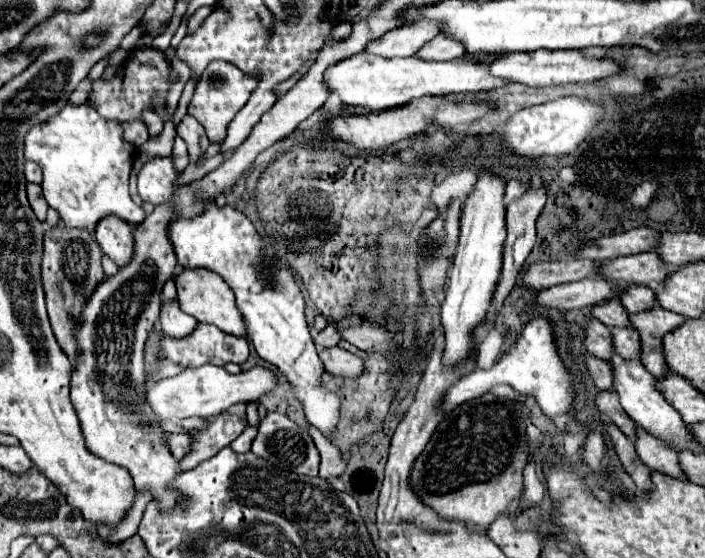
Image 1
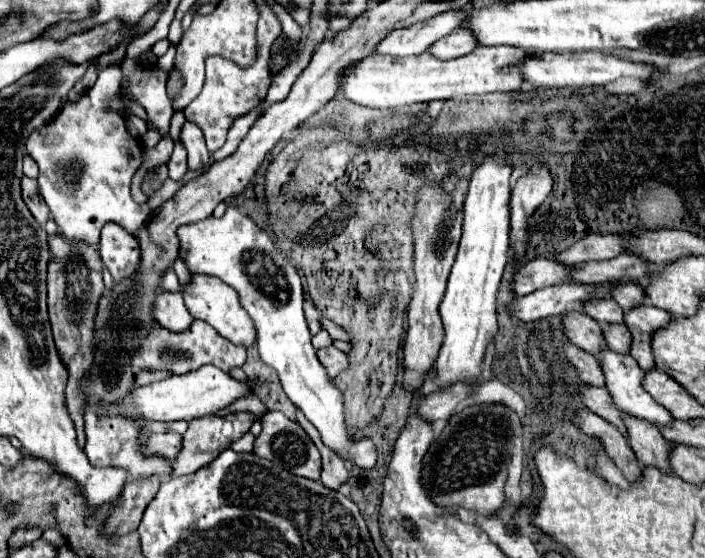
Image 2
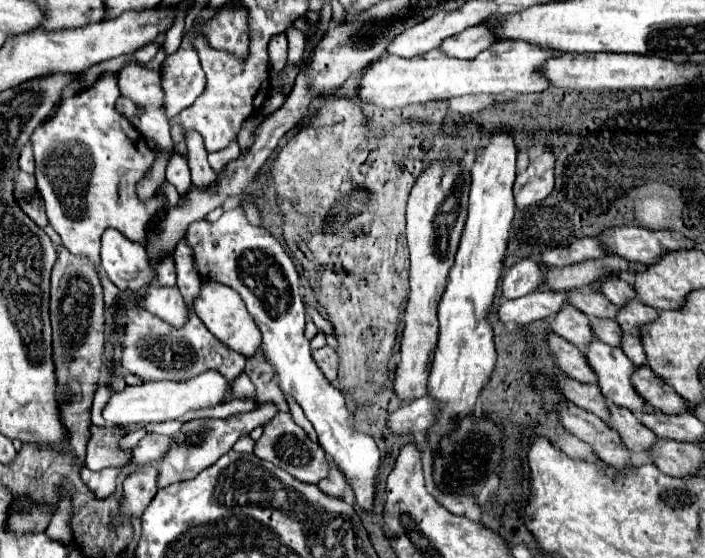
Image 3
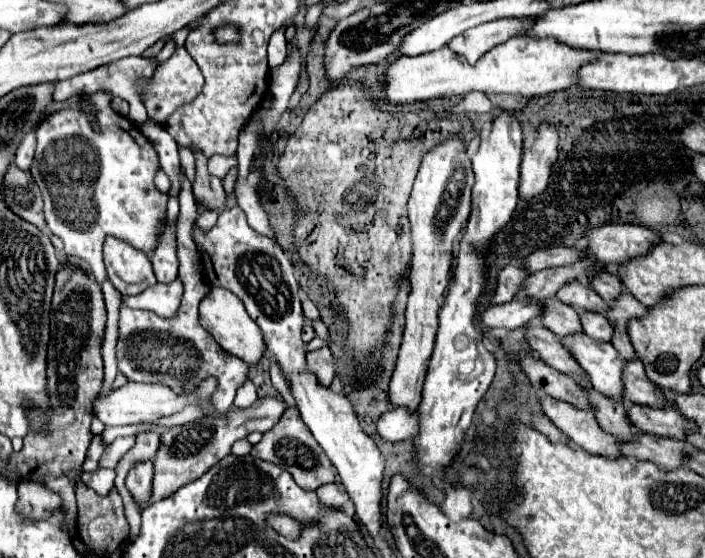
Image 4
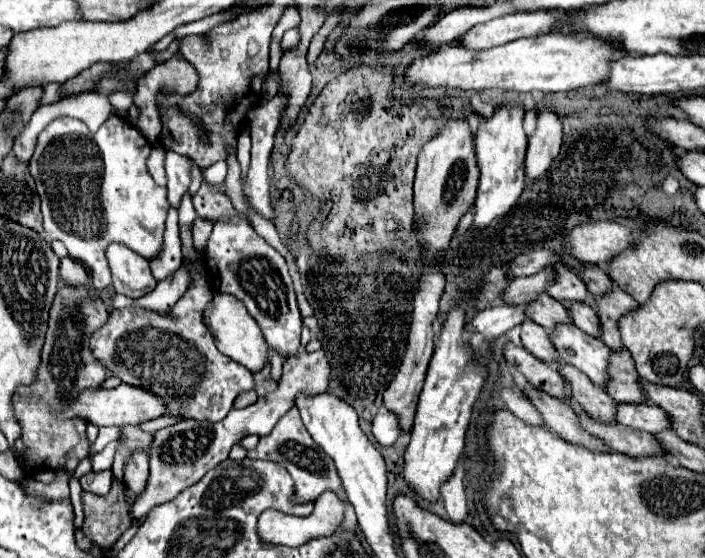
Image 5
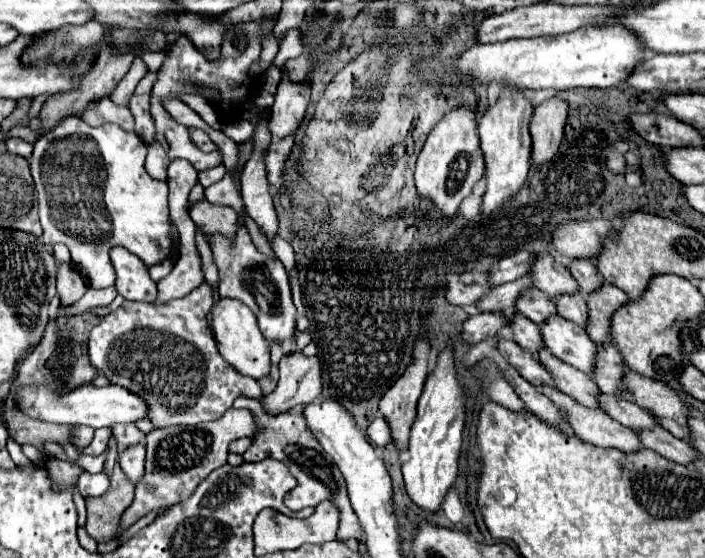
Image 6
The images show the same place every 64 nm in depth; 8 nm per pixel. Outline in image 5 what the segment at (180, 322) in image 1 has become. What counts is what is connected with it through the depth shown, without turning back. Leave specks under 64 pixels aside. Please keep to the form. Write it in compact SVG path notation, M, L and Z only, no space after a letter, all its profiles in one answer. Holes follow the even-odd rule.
M182 266L176 274L170 276L170 280L158 282L158 286L152 292L140 296L136 300L122 296L122 294L116 294L114 296L114 308L140 306L146 310L156 310L160 314L168 314L186 290L188 290L188 270Z

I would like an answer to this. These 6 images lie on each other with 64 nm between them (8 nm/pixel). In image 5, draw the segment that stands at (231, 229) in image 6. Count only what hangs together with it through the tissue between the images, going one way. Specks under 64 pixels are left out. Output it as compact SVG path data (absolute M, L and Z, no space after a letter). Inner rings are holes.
M202 178L202 186L194 194L192 202L194 202L196 214L200 218L210 218L214 222L220 216L232 216L232 212L236 212L234 206L232 206L232 202L228 200L228 196L224 192L216 190L216 186L210 184L206 178Z

